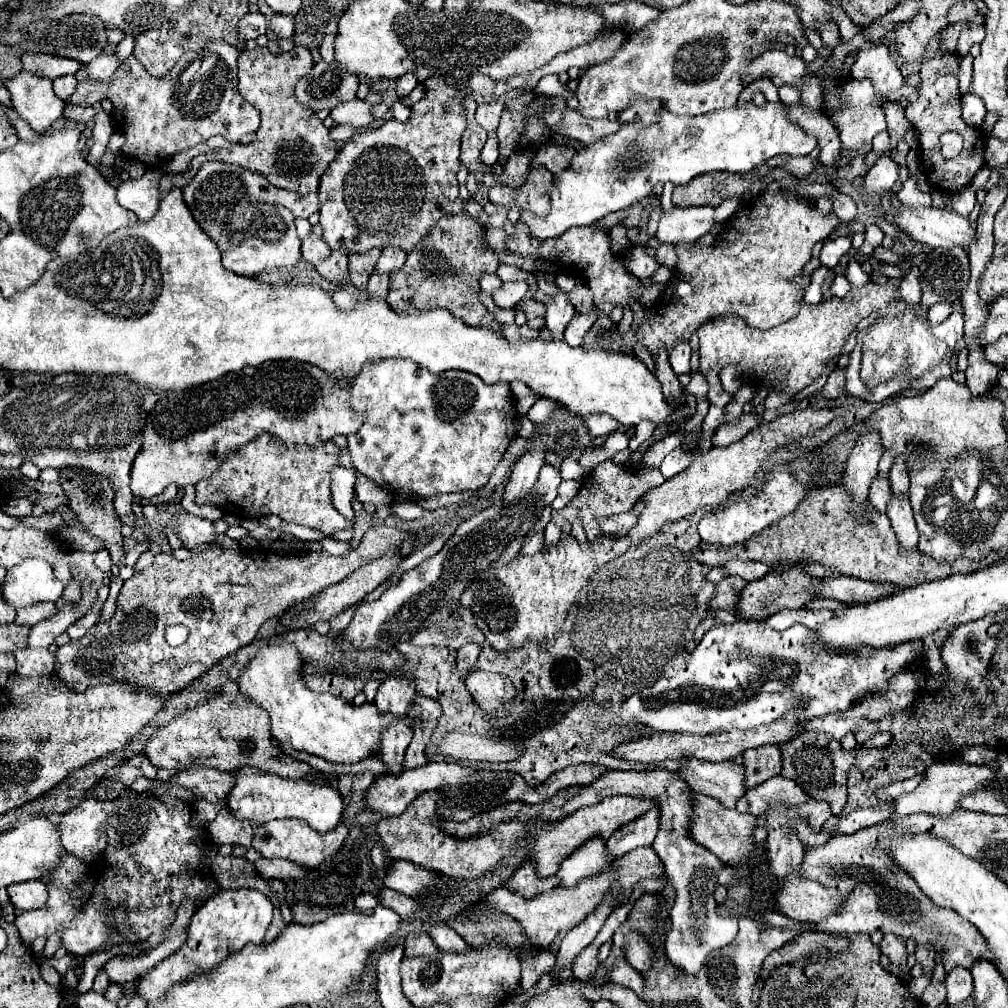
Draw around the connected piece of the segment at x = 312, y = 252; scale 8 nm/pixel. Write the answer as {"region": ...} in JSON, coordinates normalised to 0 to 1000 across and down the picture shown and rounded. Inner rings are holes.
{"region":[[[306,233],[304,237],[300,237],[300,253],[308,263],[315,263],[327,253],[327,243],[319,235]]]}

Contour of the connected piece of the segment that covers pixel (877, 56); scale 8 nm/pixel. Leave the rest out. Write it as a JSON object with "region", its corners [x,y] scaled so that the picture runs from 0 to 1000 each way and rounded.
{"region":[[[875,43],[853,49],[843,74],[845,78],[863,78],[867,84],[877,84],[881,90],[887,90],[897,82],[893,68],[881,55],[881,47]]]}

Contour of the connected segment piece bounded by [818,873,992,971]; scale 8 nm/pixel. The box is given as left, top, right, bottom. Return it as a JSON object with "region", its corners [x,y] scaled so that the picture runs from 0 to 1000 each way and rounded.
{"region":[[[885,866],[883,870],[871,876],[849,880],[847,886],[837,894],[833,906],[812,916],[812,924],[831,926],[831,928],[847,928],[847,926],[863,928],[867,924],[873,924],[875,928],[881,928],[881,926],[891,928],[897,934],[905,930],[911,938],[923,936],[929,949],[931,947],[935,949],[938,963],[942,963],[948,957],[962,961],[964,955],[974,947],[980,953],[984,953],[984,945],[980,945],[980,939],[976,938],[976,930],[972,930],[972,924],[960,912],[952,910],[948,904],[927,898],[923,890],[917,888],[915,882],[909,878],[909,874],[899,866]]]}

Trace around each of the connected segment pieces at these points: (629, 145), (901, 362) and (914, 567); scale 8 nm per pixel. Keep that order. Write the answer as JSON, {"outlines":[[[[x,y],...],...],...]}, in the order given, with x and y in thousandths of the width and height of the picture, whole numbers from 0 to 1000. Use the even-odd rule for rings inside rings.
{"outlines":[[[[742,102],[740,106],[726,106],[726,108],[714,108],[706,110],[702,114],[690,114],[690,116],[671,116],[665,110],[657,110],[655,120],[633,128],[631,124],[617,124],[611,132],[595,138],[593,142],[573,150],[562,170],[556,174],[550,174],[552,184],[548,188],[548,209],[542,215],[534,215],[528,211],[518,213],[518,219],[526,225],[528,235],[534,237],[546,237],[558,233],[562,227],[571,223],[587,223],[589,219],[597,217],[599,213],[623,207],[627,201],[639,197],[645,193],[647,186],[651,182],[669,182],[669,184],[681,184],[687,176],[704,172],[704,170],[722,170],[722,172],[744,172],[746,168],[754,166],[762,158],[770,154],[802,154],[810,146],[810,136],[804,136],[798,132],[798,128],[790,122],[786,122],[780,116],[780,106],[772,102],[760,102],[758,106],[750,106],[748,102]]],[[[893,297],[883,303],[879,314],[869,316],[851,330],[851,340],[843,350],[843,360],[839,364],[841,392],[855,398],[873,400],[897,386],[919,388],[929,382],[929,378],[944,372],[942,352],[948,344],[948,338],[956,332],[952,301],[933,322],[923,322],[919,311],[921,307],[915,303],[901,303]],[[873,380],[881,380],[881,384],[869,384]]],[[[819,481],[815,485],[806,487],[804,493],[800,493],[788,509],[762,521],[762,525],[754,527],[742,537],[720,545],[714,541],[704,541],[704,547],[690,545],[688,553],[702,563],[716,563],[728,555],[736,555],[736,557],[746,555],[762,561],[786,561],[786,559],[802,557],[802,559],[827,563],[833,570],[845,570],[851,574],[871,576],[871,578],[883,576],[895,582],[937,574],[946,568],[966,566],[964,559],[960,557],[948,557],[946,561],[940,561],[940,559],[929,559],[925,557],[925,553],[917,553],[917,549],[911,547],[901,551],[893,549],[893,543],[889,541],[889,531],[885,529],[885,521],[879,509],[869,507],[861,499],[853,513],[845,513],[845,509],[841,509],[841,501],[843,501],[843,493],[835,481]]]]}

